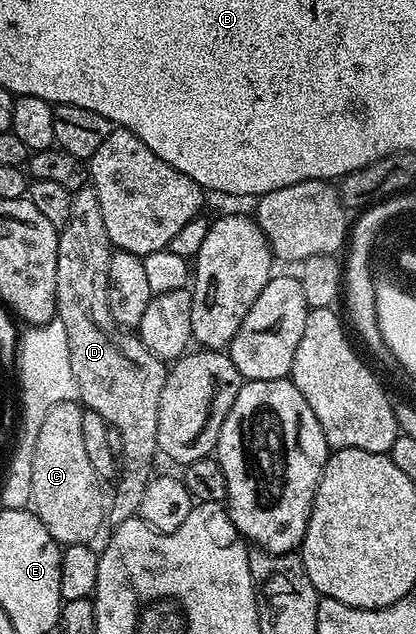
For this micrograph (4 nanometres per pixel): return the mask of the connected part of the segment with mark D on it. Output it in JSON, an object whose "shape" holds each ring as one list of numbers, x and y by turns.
{"shape":[[92,187,73,190,74,214,58,235,58,254,56,255,56,307,57,320,64,323,68,335,68,351,72,359,72,375,76,375,76,387,83,406,104,418,107,426,116,434,116,441,122,444,122,453,126,456,126,465,121,466,117,474,118,486,114,489,114,498,108,501,108,521,111,526,124,523,138,516,140,503,144,503,144,491,148,487,152,470,150,464,158,453,156,423,160,419,160,391,164,387,167,366,156,355,142,345,142,341,133,332,118,325,110,314,106,303,108,291,108,263,112,246,108,231,104,227,104,215,96,207,98,196]]}

